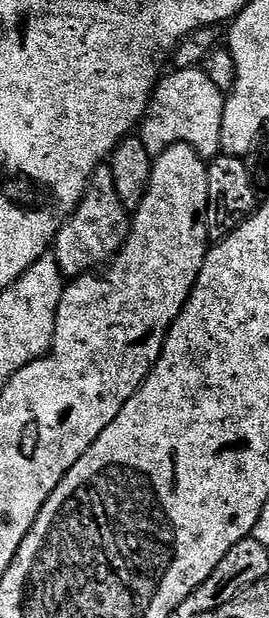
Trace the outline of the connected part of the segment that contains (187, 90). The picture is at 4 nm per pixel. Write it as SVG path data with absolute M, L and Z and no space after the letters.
M204 68L173 69L158 80L149 111L140 126L139 136L147 151L160 155L173 145L190 145L203 159L212 159L222 152L221 128L227 97L215 87Z

